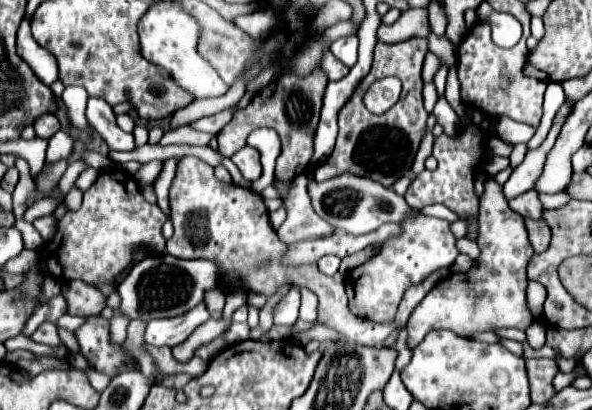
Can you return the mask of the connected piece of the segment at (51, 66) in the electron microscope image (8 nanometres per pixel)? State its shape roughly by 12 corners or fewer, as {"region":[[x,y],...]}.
{"region":[[30,21],[20,23],[18,55],[50,87],[60,79],[54,55],[30,33]]}

